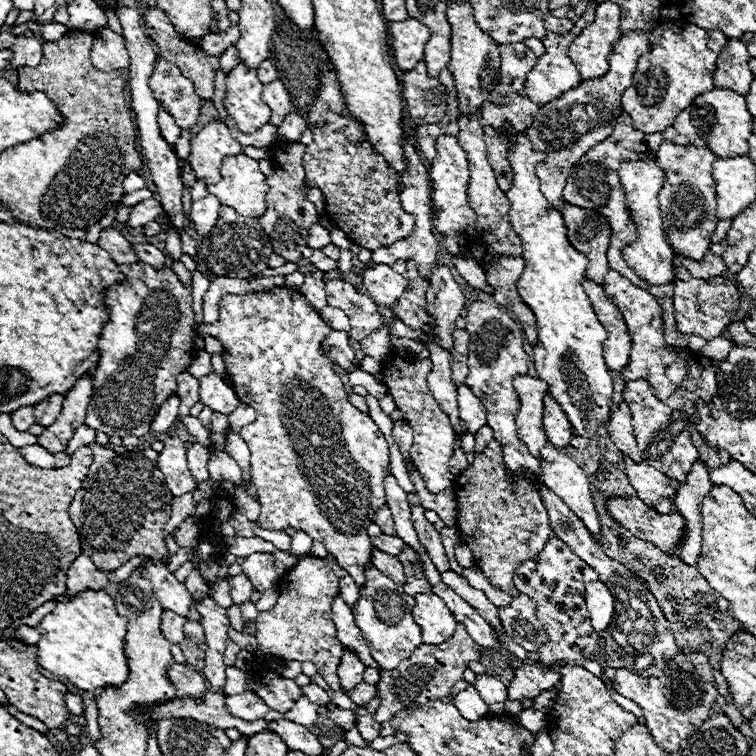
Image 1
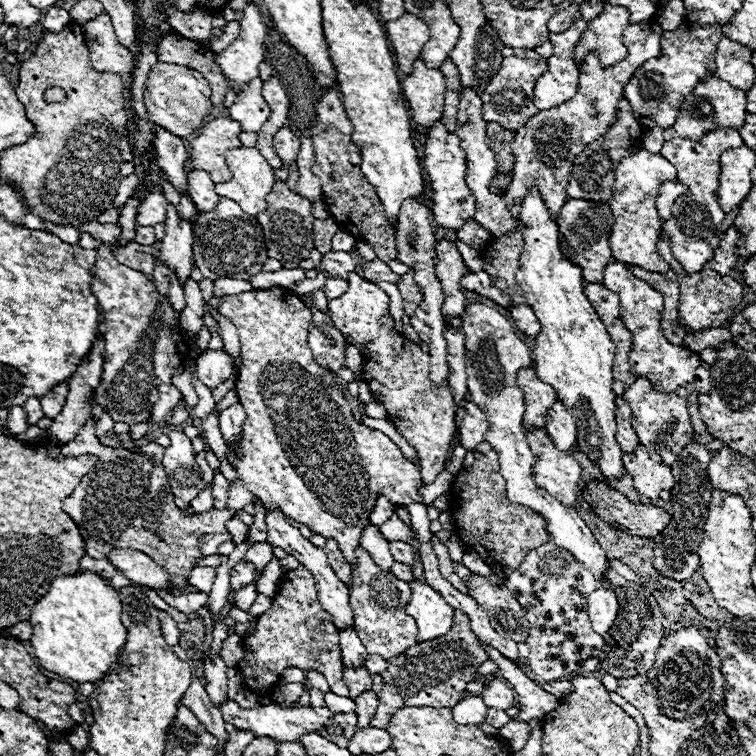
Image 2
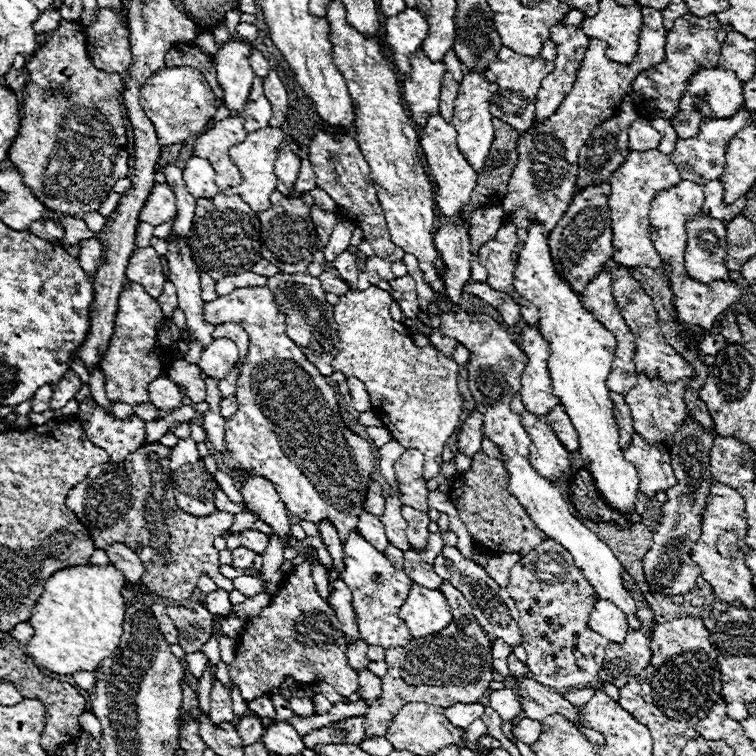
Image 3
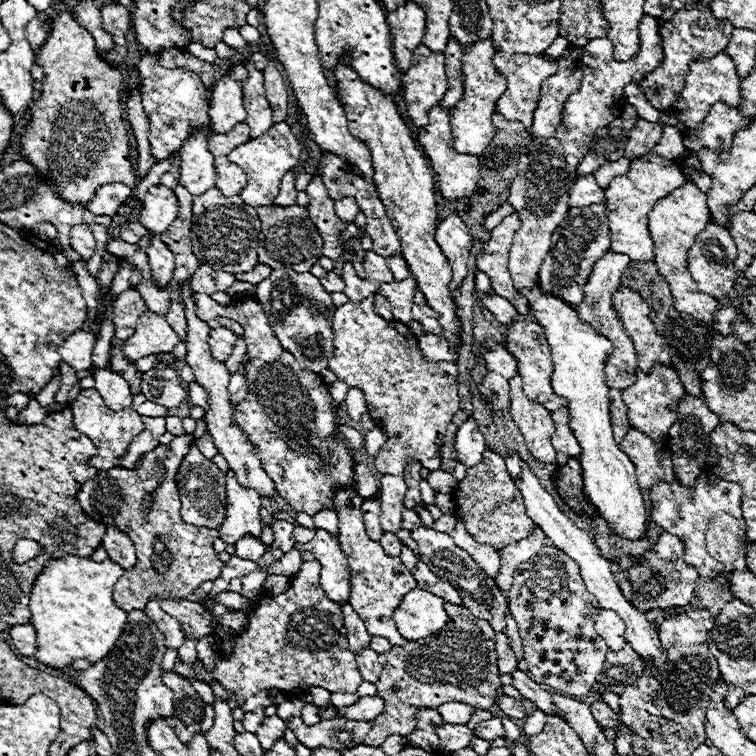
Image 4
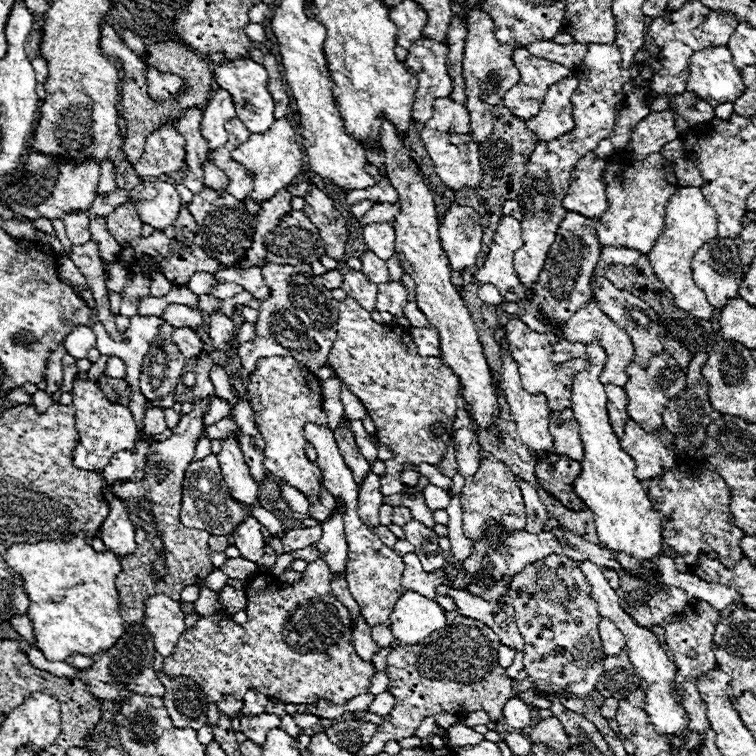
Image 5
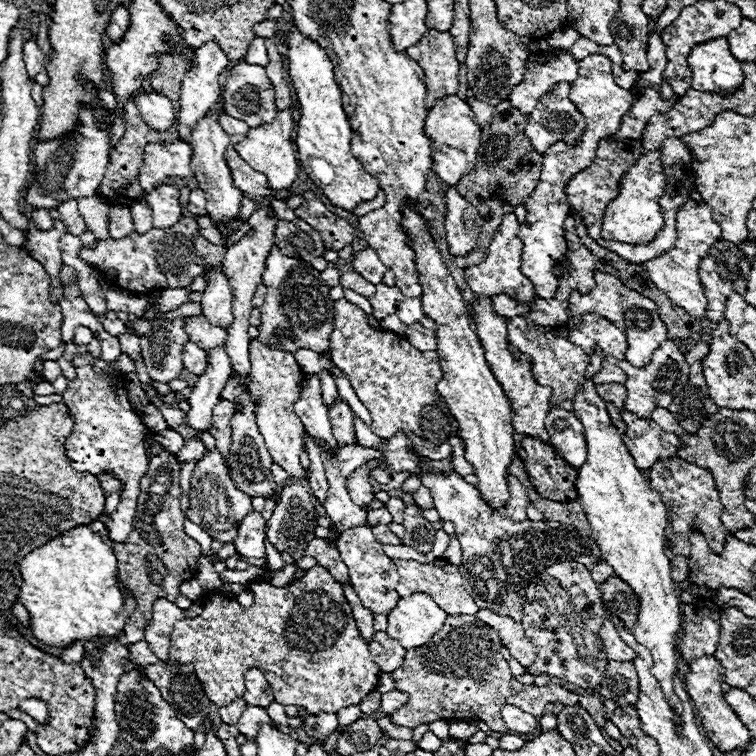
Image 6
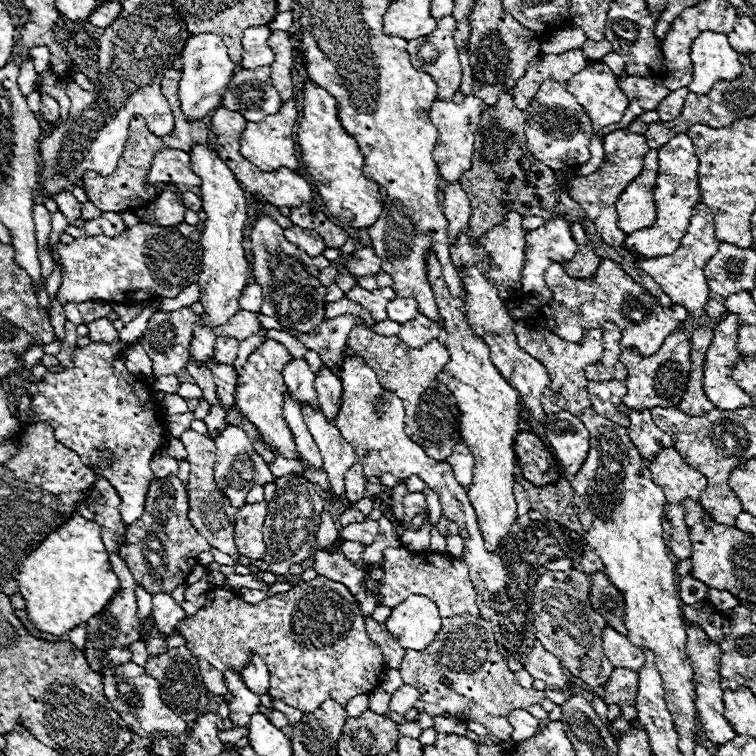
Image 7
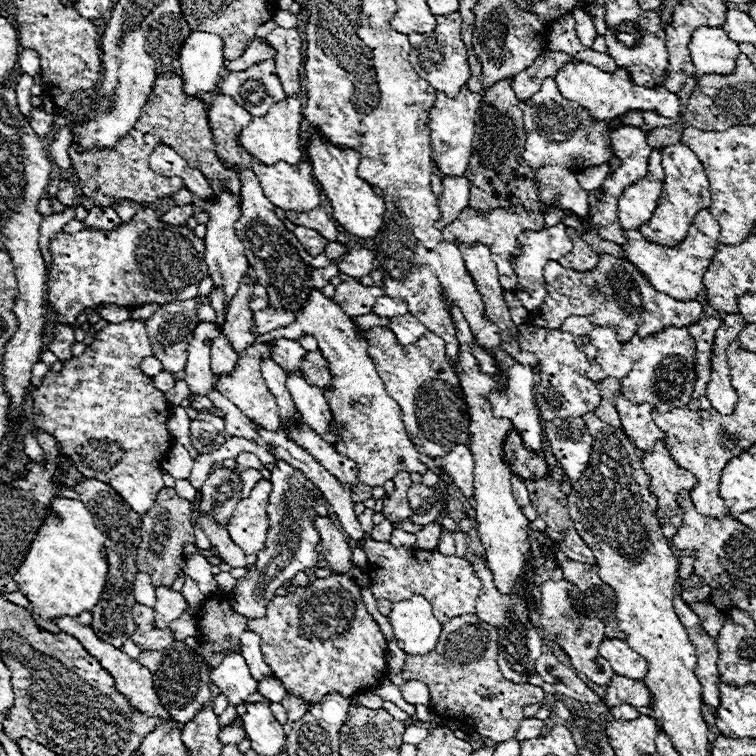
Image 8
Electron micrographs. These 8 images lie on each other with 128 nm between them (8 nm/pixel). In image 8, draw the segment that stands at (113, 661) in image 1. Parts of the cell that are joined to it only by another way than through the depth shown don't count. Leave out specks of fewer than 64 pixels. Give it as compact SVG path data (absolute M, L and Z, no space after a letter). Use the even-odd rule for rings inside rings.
M58 496L50 502L48 508L50 512L44 524L38 528L38 534L14 578L20 586L20 592L34 604L34 612L42 618L52 620L56 616L78 616L82 610L92 610L100 600L100 594L104 592L108 572L108 562L104 554L104 534L100 534L100 530L94 526L92 514L80 500ZM139 572L134 581L134 597L137 603L154 607L156 602L156 588L152 586L149 574Z

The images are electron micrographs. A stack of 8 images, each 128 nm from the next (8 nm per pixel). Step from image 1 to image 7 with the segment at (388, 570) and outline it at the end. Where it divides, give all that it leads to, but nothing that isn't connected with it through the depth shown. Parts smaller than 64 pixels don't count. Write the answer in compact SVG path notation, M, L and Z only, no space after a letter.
M354 462L346 474L344 474L344 490L346 490L346 498L350 502L356 502L360 498L364 498L364 486L366 486L366 480L364 480L364 472L362 472L362 466L360 462Z

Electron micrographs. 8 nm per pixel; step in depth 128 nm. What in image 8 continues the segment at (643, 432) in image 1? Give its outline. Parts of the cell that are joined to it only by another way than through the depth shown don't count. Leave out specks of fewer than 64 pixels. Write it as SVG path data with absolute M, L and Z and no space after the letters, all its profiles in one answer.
M668 326L658 334L646 338L634 334L630 342L622 344L622 354L632 360L632 370L622 380L626 398L632 398L632 402L648 402L656 412L672 410L676 406L688 406L696 384L696 342L690 336L688 328Z

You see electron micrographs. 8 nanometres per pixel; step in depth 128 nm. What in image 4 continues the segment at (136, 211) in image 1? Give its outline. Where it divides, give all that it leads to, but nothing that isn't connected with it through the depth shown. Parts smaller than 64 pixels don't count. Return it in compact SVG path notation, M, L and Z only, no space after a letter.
M164 184L150 186L146 196L144 196L144 200L142 200L140 222L148 230L162 234L176 220L178 208L180 208L180 202L178 202L178 198L176 198L172 188L164 186Z

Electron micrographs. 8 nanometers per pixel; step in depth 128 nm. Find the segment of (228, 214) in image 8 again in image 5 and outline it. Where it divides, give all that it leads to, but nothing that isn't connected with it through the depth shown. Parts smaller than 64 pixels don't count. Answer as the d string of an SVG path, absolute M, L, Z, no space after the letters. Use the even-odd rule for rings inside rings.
M216 90L210 96L210 100L206 102L202 116L204 118L200 122L200 132L208 140L208 148L212 152L218 146L224 146L228 142L228 132L226 132L224 124L228 120L236 118L236 110L234 110L234 102L232 102L230 94L224 90ZM210 158L202 164L202 174L204 174L204 186L206 188L212 188L216 192L226 192L228 178L226 178L226 174L222 170L216 168L216 164ZM212 312L210 314L210 322L208 322L208 334L210 334L210 340L212 340L212 346L218 350L218 352L224 352L228 348L228 342L234 334L234 322L222 314L222 312Z

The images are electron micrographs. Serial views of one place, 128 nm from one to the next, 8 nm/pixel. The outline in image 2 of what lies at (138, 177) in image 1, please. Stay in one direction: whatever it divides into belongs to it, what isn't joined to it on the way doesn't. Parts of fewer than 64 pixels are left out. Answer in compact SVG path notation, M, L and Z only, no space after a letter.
M130 174L128 178L122 178L120 186L118 186L118 194L114 198L114 208L120 208L126 202L126 198L132 196L132 190L136 186L138 186L138 176L136 174Z

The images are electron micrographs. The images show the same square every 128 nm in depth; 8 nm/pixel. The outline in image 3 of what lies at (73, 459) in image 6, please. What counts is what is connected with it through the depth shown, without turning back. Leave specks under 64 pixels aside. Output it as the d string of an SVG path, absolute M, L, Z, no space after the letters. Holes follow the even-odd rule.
M92 396L80 404L78 416L84 420L88 440L108 452L110 462L120 464L128 454L144 444L144 420L136 414L126 420L114 418L110 412L100 408ZM110 544L104 548L108 558L110 558L110 564L114 564L128 582L138 582L144 574L144 566L140 562L140 558L126 546L126 544Z

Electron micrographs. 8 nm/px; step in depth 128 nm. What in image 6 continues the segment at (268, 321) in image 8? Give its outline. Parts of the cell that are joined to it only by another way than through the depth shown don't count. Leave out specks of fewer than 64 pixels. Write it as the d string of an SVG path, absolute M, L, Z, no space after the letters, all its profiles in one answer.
M202 314L200 316L190 316L188 318L188 336L190 340L200 346L204 352L212 350L214 346L220 346L226 342L228 338L228 328L220 328L220 326L212 326L208 322L208 318L204 318Z

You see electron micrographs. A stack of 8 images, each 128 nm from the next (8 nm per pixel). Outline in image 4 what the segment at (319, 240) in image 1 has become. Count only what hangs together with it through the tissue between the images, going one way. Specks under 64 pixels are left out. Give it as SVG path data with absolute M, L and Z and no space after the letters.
M312 178L312 182L306 188L306 194L310 196L308 204L310 218L316 224L320 236L324 238L322 254L330 260L336 260L344 254L344 246L340 244L338 236L346 228L346 224L336 216L334 200L328 196L328 190L320 178Z

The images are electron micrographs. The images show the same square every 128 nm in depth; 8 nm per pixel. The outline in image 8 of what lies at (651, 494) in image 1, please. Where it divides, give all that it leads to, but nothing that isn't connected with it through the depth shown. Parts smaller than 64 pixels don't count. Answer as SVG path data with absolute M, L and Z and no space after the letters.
M616 392L614 406L622 418L622 430L632 438L634 446L648 452L652 450L656 440L664 440L666 434L656 428L652 420L652 406L650 404L634 404L622 392Z

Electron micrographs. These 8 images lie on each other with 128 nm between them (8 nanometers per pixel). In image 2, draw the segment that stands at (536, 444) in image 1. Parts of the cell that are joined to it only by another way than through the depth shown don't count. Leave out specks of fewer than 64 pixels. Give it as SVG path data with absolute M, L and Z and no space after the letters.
M522 368L516 376L520 390L524 392L524 400L526 400L526 410L524 410L524 424L536 428L536 426L544 426L546 418L548 418L548 410L552 408L552 404L558 400L556 390L542 382L536 376L536 370L530 368Z

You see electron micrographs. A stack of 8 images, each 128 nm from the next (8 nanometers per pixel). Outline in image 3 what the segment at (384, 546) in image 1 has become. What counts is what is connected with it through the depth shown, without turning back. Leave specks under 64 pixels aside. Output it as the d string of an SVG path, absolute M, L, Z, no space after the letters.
M414 550L404 552L404 570L412 578L412 582L420 586L428 586L430 590L438 590L442 586L442 578Z

